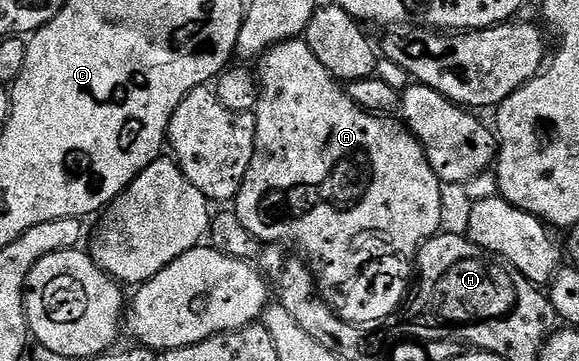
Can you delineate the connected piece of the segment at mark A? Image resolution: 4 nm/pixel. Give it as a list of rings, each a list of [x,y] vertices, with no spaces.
[[[303,38],[287,39],[285,43],[276,43],[269,51],[260,56],[258,78],[260,80],[260,96],[254,112],[256,117],[254,157],[250,161],[250,169],[242,181],[242,189],[236,194],[234,200],[234,210],[236,216],[240,218],[240,226],[253,240],[261,239],[259,241],[261,244],[301,247],[301,249],[296,249],[303,252],[310,260],[312,274],[316,277],[316,290],[328,304],[333,315],[337,315],[342,321],[357,325],[380,325],[380,322],[383,324],[385,321],[391,320],[401,310],[402,304],[409,294],[421,245],[435,235],[441,234],[442,231],[442,227],[440,227],[440,222],[444,219],[444,195],[440,192],[442,184],[434,173],[434,169],[430,169],[430,161],[426,157],[422,145],[412,136],[412,132],[397,122],[395,118],[371,115],[368,111],[363,111],[348,96],[347,90],[332,78],[326,65],[322,65],[322,61],[318,61],[318,57],[314,57],[314,53]]]

